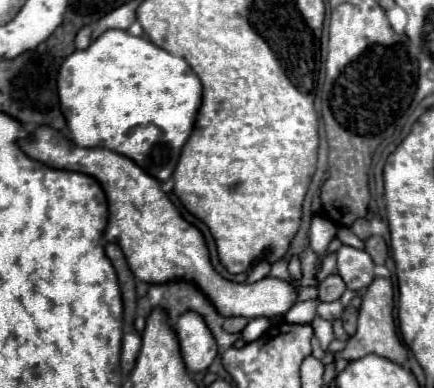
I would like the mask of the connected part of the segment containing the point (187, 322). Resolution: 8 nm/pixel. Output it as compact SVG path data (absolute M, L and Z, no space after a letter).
M186 311L174 321L174 329L178 333L180 351L188 371L206 371L218 355L218 345L202 315L196 311Z

